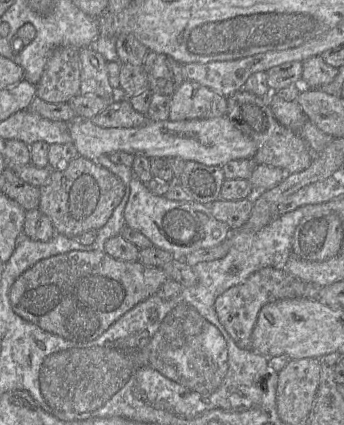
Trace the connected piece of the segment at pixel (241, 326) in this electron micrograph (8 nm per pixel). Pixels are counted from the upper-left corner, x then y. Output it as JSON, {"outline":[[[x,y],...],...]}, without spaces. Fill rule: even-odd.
{"outline":[[[265,267],[251,274],[243,283],[230,287],[218,296],[214,309],[220,323],[235,344],[241,349],[252,350],[251,335],[261,308],[282,299],[304,298],[303,293],[304,284],[300,278],[285,269]]]}

